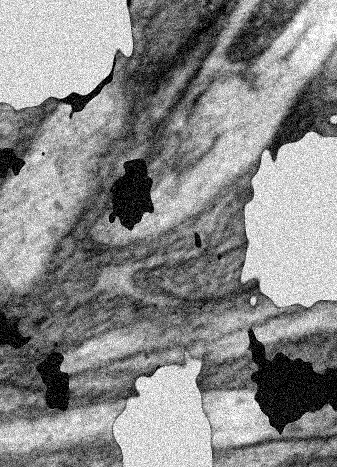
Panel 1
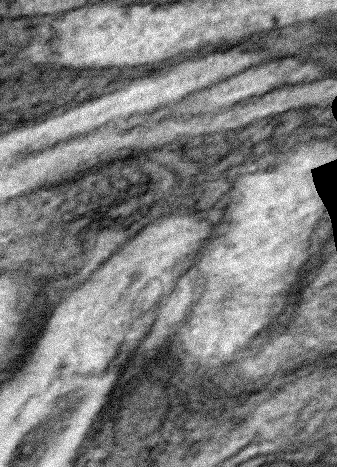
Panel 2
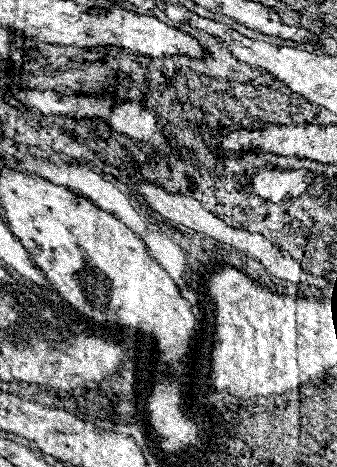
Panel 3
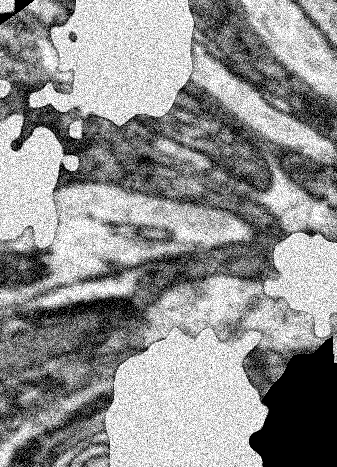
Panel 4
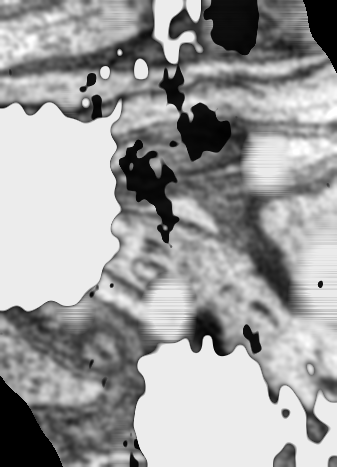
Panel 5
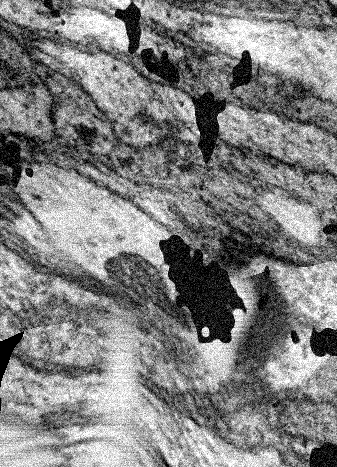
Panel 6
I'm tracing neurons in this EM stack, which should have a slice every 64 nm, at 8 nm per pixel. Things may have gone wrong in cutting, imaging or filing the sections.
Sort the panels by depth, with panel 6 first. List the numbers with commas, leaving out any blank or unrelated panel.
6, 3, 5, 2, 1, 4

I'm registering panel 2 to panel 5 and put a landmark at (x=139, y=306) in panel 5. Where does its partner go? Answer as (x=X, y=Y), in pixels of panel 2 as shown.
(x=172, y=316)

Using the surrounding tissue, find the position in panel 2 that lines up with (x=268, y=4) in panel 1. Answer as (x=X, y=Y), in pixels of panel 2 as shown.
(x=49, y=445)

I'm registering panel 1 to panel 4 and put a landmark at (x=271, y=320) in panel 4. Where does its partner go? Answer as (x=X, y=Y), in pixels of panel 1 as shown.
(x=43, y=181)

